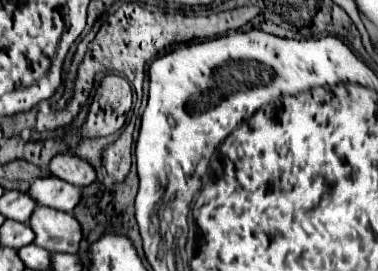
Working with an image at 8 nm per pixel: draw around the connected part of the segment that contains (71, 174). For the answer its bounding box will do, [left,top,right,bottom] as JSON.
[50,154,96,188]

